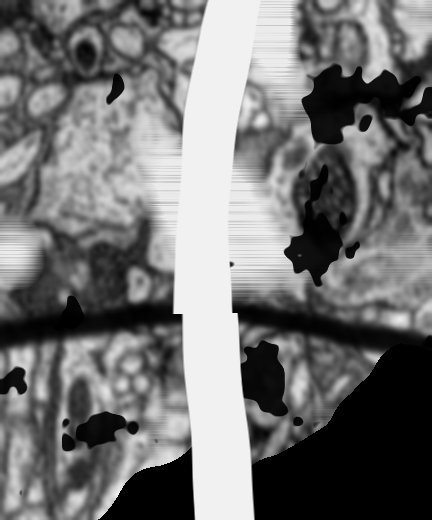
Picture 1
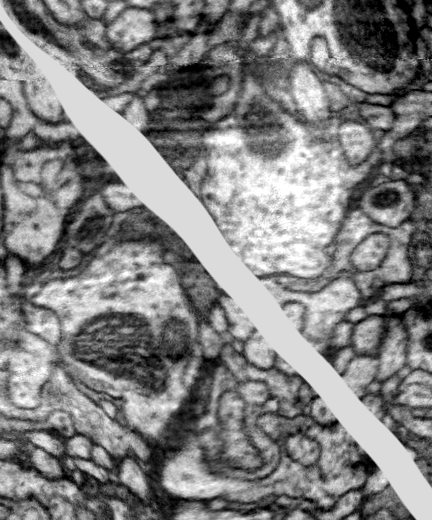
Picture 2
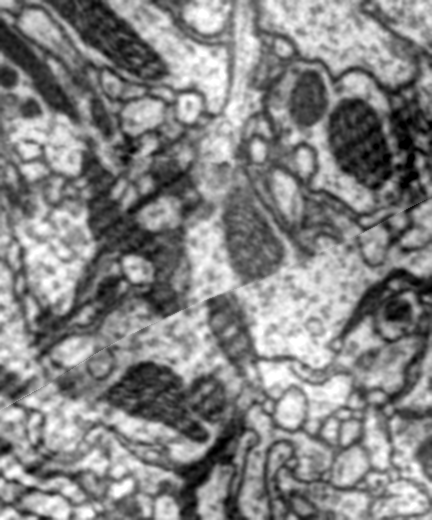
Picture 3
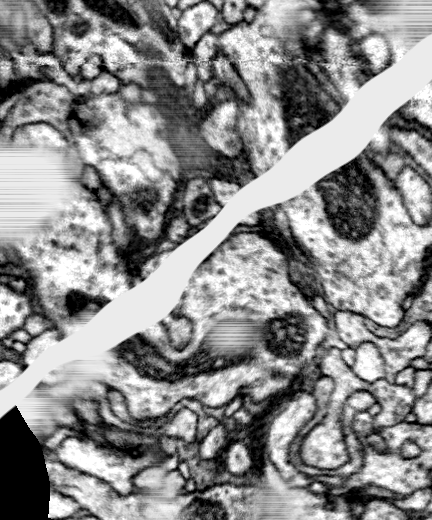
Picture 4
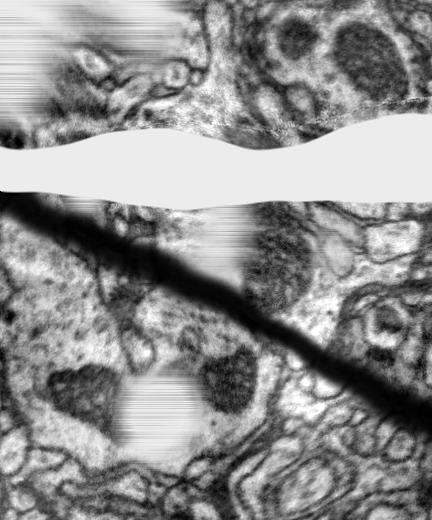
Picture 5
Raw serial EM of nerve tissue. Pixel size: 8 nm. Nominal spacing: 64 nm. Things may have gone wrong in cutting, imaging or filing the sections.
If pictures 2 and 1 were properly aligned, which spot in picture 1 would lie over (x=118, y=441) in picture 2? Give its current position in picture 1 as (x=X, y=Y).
(x=403, y=151)

